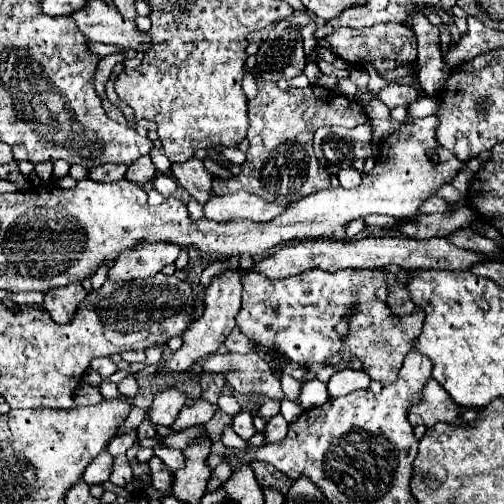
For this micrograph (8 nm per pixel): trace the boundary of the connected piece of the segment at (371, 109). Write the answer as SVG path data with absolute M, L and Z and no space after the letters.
M372 98L364 108L366 108L368 118L384 118L384 120L390 120L390 110L384 108L384 104L380 100L376 100L376 98Z

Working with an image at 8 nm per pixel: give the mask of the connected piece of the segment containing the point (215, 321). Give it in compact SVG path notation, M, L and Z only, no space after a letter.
M228 270L220 276L216 276L206 292L206 300L204 300L204 312L200 318L196 318L192 322L192 326L184 332L184 344L180 350L176 350L164 368L158 368L160 374L182 374L188 372L198 360L204 360L210 354L216 354L218 348L224 344L228 332L232 332L232 328L236 326L236 314L240 310L240 296L242 296L242 284L240 284L240 274L236 270Z

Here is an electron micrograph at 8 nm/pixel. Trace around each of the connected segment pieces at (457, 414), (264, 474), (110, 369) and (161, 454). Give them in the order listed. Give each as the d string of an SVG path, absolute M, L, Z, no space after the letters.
M430 378L428 384L422 388L422 398L420 402L412 404L408 408L408 420L412 426L424 424L424 426L434 426L438 422L448 422L448 424L470 424L480 410L476 408L462 408L456 406L450 394L434 380Z
M256 462L256 464L252 464L252 468L254 468L254 474L262 488L270 486L270 488L278 488L282 494L286 494L288 486L292 486L292 480L288 476L284 476L280 470L272 468L272 464Z
M96 358L96 360L92 360L90 370L96 370L102 378L110 378L118 368L110 358Z
M158 444L158 446L154 446L154 456L158 456L170 470L178 470L184 466L184 456L180 450L172 450L172 448Z

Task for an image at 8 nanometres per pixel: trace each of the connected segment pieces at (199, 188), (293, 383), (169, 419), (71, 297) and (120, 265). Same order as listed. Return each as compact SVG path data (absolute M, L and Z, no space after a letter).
M190 158L184 164L172 164L170 174L186 188L200 204L206 204L210 190L212 190L212 180L216 178L204 168L204 162L200 158Z
M284 374L284 394L286 394L286 398L290 398L290 400L294 400L294 398L300 394L300 384L298 384L298 380L294 380L294 378L288 376L288 374Z
M168 388L168 390L158 392L158 394L154 396L154 402L152 402L150 412L148 412L150 420L152 420L156 426L160 426L160 424L162 424L162 426L170 426L170 424L176 420L178 412L182 410L186 398L188 398L188 396L186 396L182 390L178 390L178 388Z
M68 284L68 286L56 288L56 292L48 294L44 306L50 312L52 320L56 320L56 324L68 324L68 320L72 320L74 312L78 310L78 306L84 298L86 298L86 294L80 284Z
M168 242L154 244L136 244L132 252L122 252L114 266L108 270L108 280L112 282L130 282L144 280L158 274L164 266L174 264L180 254L180 246Z

